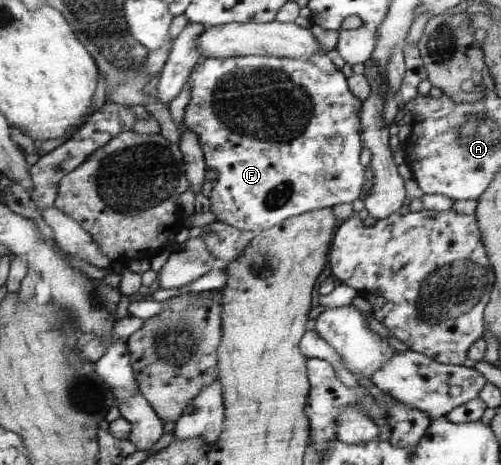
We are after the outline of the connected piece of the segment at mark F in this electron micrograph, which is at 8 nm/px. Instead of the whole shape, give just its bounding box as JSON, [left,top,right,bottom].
[183,53,366,233]

